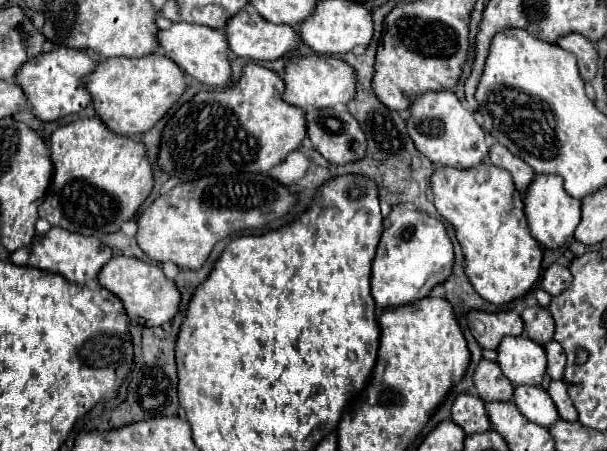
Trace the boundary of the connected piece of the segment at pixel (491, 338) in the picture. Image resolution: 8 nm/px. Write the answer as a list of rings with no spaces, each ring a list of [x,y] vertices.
[[[474,310],[468,314],[468,326],[478,344],[486,350],[496,350],[504,336],[520,336],[524,330],[524,322],[514,310],[496,314]]]

